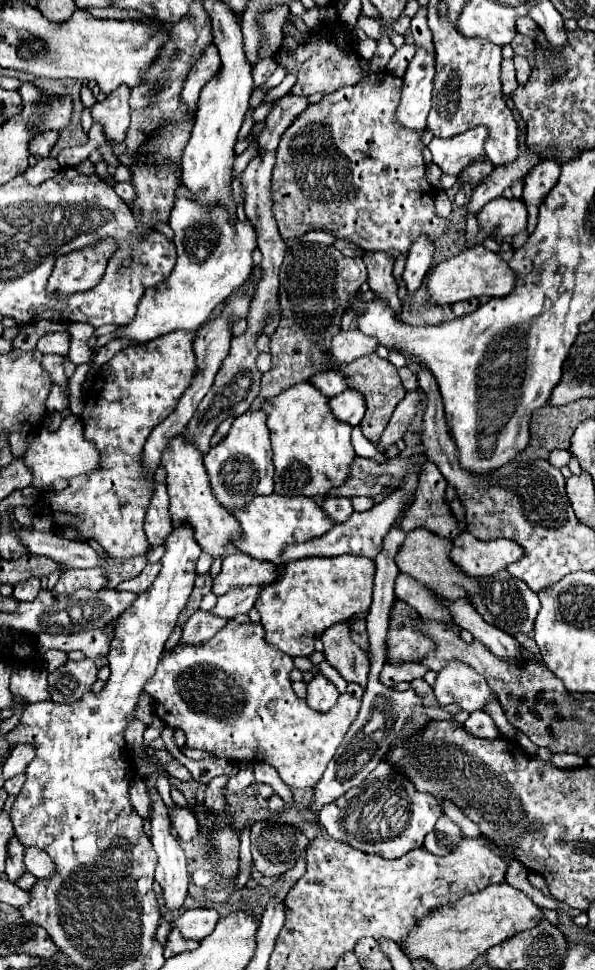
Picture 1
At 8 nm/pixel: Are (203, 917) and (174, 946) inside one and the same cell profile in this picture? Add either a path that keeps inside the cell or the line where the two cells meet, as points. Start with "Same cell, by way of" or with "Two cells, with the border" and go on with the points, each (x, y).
Two cells, with the border (173, 929), (179, 930), (180, 934), (185, 939), (198, 941), (199, 943)

